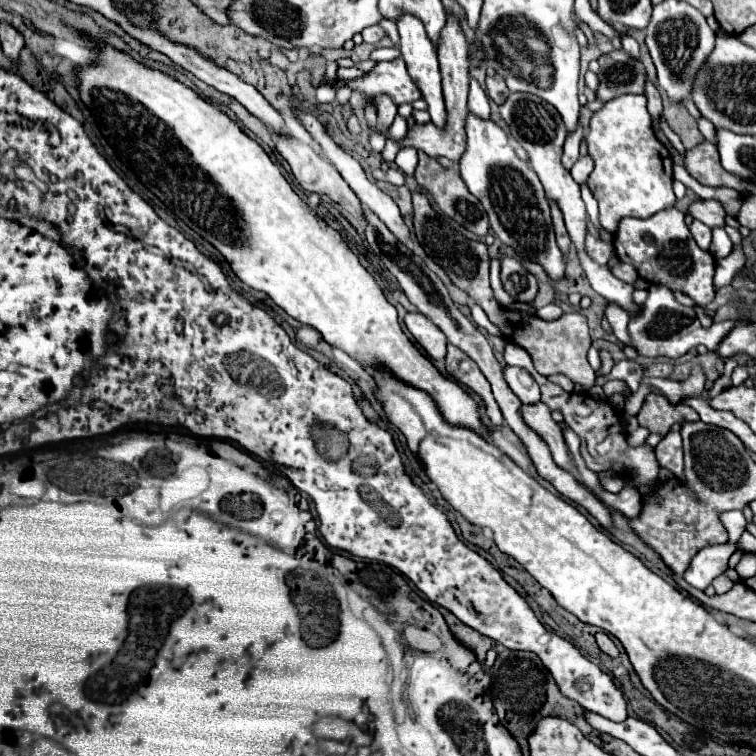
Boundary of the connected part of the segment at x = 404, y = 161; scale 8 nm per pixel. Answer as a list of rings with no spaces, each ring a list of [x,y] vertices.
[[[409,148],[399,150],[397,156],[395,156],[395,164],[397,164],[397,168],[401,172],[405,172],[407,176],[413,176],[413,172],[415,172],[418,164],[418,151],[409,150]]]

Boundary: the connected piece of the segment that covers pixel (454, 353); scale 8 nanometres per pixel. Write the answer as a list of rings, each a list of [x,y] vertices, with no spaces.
[[[453,344],[447,346],[447,356],[445,356],[445,366],[447,372],[461,384],[465,384],[467,388],[471,388],[477,396],[483,398],[485,406],[487,406],[487,416],[491,418],[491,422],[495,426],[503,424],[503,414],[493,398],[493,392],[489,390],[489,382],[485,382],[481,370],[477,370],[477,364],[473,364],[473,360],[465,354],[461,354],[461,350]]]

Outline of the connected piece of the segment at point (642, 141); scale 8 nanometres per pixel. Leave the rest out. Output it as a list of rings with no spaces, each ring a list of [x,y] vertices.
[[[643,94],[613,98],[595,112],[587,134],[587,146],[595,160],[595,170],[587,182],[599,202],[599,224],[603,230],[615,234],[621,218],[649,218],[659,210],[675,206],[677,198],[671,188],[673,160],[651,130],[647,98]]]

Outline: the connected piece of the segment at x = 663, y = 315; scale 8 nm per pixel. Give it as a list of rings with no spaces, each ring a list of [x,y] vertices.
[[[653,284],[649,288],[647,300],[639,308],[639,312],[629,320],[627,332],[631,336],[629,346],[633,346],[639,352],[639,356],[647,356],[647,358],[665,356],[665,358],[677,360],[679,356],[683,356],[685,352],[689,352],[691,348],[695,348],[699,344],[703,344],[709,352],[717,352],[721,340],[733,330],[733,326],[735,326],[735,322],[727,320],[727,322],[713,322],[709,328],[703,328],[691,308],[677,304],[677,300],[673,298],[669,288]]]

